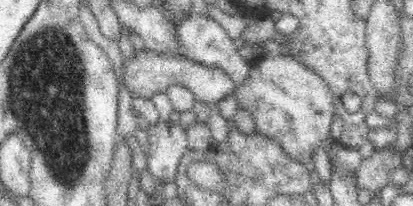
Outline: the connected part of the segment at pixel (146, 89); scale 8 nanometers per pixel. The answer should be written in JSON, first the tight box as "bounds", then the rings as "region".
{"bounds":[125,49,238,106],"region":[[[147,49],[137,51],[131,63],[125,59],[125,81],[133,97],[151,99],[152,96],[164,95],[171,85],[180,84],[192,90],[196,101],[208,106],[217,105],[226,96],[234,95],[238,88],[231,76],[220,67],[206,67],[186,58],[174,58]]]}

